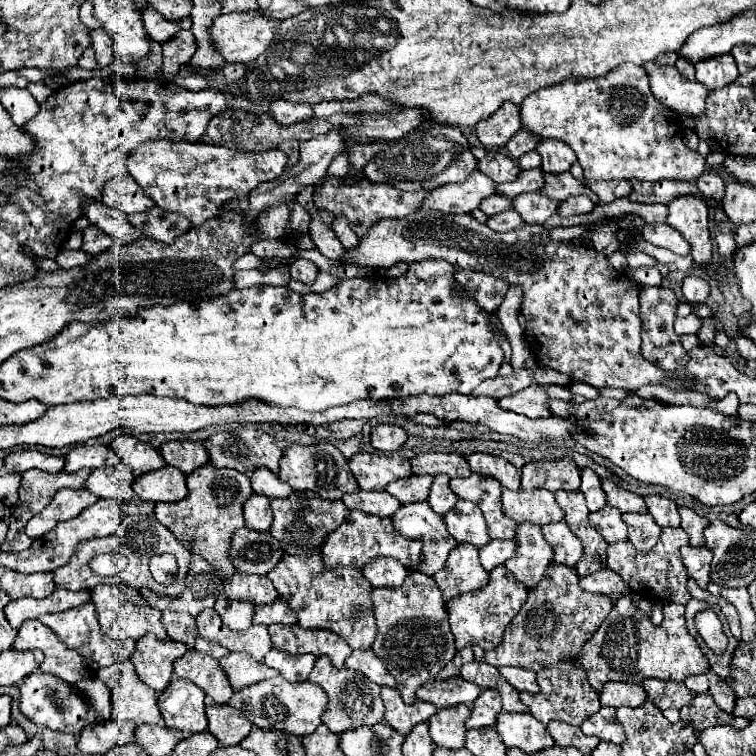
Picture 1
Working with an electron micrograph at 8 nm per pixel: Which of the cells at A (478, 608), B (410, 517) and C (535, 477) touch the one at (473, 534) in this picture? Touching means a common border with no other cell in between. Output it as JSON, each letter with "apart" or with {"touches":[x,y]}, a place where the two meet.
{"A":"apart","B":{"touches":[448,530]},"C":"apart"}

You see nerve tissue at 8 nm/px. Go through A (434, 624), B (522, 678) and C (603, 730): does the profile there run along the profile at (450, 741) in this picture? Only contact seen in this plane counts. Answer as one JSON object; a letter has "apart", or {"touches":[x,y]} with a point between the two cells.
{"A":"apart","B":"apart","C":"apart"}

